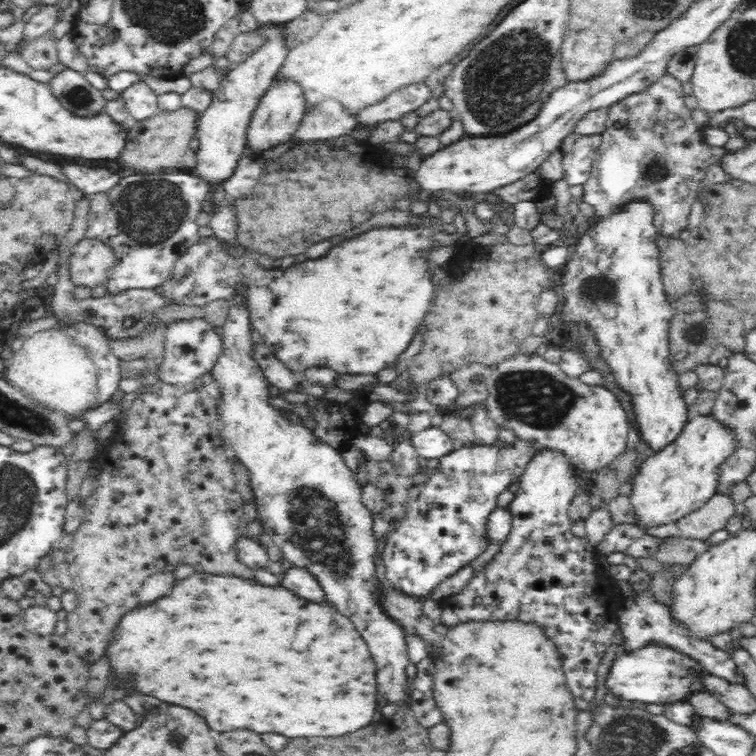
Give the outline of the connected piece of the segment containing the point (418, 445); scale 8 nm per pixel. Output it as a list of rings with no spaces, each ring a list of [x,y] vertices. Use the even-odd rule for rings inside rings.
[[[430,426],[417,433],[413,433],[410,437],[410,443],[418,456],[422,458],[439,458],[446,456],[453,451],[452,439],[444,433],[440,427]]]

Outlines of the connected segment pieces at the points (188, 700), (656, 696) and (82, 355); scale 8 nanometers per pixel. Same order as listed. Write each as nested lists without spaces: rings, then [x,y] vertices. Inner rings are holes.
[[[195,572],[188,578],[179,579],[172,587],[170,594],[156,598],[154,602],[142,603],[124,614],[118,620],[112,640],[105,647],[105,654],[108,655],[110,668],[116,676],[116,692],[120,694],[119,699],[123,700],[124,697],[132,696],[132,692],[140,692],[140,694],[154,696],[168,704],[190,708],[200,718],[204,718],[206,724],[216,732],[246,728],[246,730],[252,730],[258,734],[276,732],[276,734],[284,734],[288,738],[308,738],[308,736],[334,738],[334,736],[342,736],[342,734],[354,732],[354,730],[370,724],[376,714],[376,696],[374,696],[374,704],[372,704],[372,690],[376,694],[376,680],[372,678],[372,674],[376,674],[376,666],[372,666],[372,658],[368,654],[366,642],[356,632],[352,621],[333,605],[306,602],[282,586],[270,588],[270,586],[260,586],[260,584],[254,584],[252,580],[242,580],[242,578],[234,578],[234,576],[216,576],[215,574]]]
[[[650,644],[640,647],[638,650],[630,650],[629,652],[620,651],[610,672],[606,678],[606,686],[610,690],[610,694],[614,694],[620,701],[627,700],[636,705],[656,704],[664,705],[672,702],[687,701],[693,693],[702,691],[702,681],[700,681],[701,670],[700,663],[692,660],[690,656],[686,656],[666,645],[658,646]]]
[[[42,330],[26,336],[19,350],[5,362],[2,378],[21,393],[47,407],[76,416],[96,409],[96,368],[88,351],[74,342],[73,336],[60,330]]]

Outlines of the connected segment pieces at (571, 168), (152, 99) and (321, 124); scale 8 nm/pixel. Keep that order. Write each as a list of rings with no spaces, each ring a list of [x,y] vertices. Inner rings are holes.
[[[579,135],[571,149],[563,154],[563,178],[569,185],[583,185],[590,178],[601,144],[601,135]]]
[[[142,80],[128,86],[120,93],[120,96],[129,114],[137,121],[150,118],[160,112],[156,93]]]
[[[330,99],[305,113],[292,141],[294,145],[322,143],[330,138],[346,136],[356,125],[356,117],[344,112],[338,101]]]

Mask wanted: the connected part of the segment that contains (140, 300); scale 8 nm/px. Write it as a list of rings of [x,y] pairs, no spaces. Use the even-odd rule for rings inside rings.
[[[80,197],[76,202],[75,214],[72,219],[72,230],[68,231],[64,240],[58,243],[55,248],[59,252],[58,265],[57,265],[57,283],[53,286],[54,292],[50,300],[51,310],[54,314],[69,314],[74,316],[75,320],[81,320],[82,322],[89,322],[94,326],[99,326],[105,331],[105,334],[110,338],[124,339],[135,337],[140,334],[152,322],[158,322],[155,318],[157,310],[163,309],[168,305],[174,303],[172,299],[164,297],[160,291],[156,289],[142,289],[136,288],[126,290],[124,293],[106,294],[101,298],[90,297],[87,300],[78,300],[74,296],[76,286],[74,282],[70,280],[70,274],[68,272],[68,260],[70,260],[71,249],[80,240],[85,239],[85,233],[88,229],[87,214],[89,213],[89,201],[90,198]]]

